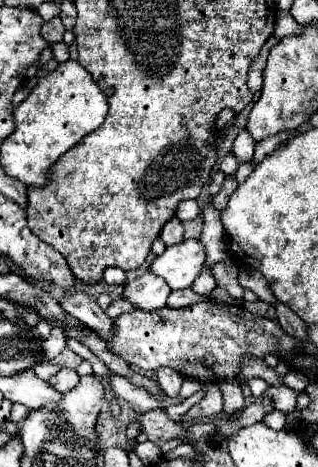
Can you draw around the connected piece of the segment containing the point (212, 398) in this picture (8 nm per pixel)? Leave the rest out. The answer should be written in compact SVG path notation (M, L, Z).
M213 384L211 388L207 388L205 396L198 404L195 404L177 423L183 424L183 420L194 420L210 418L213 415L219 414L223 410L223 394L219 384Z

